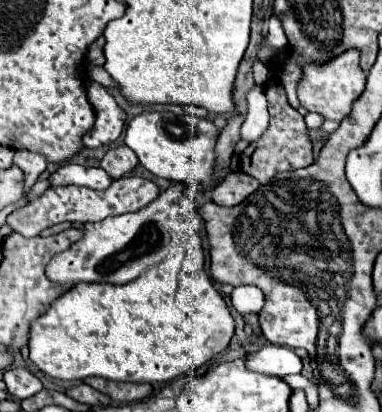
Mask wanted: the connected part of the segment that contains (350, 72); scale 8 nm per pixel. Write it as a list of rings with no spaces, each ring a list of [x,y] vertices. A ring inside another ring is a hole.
[[[358,49],[344,51],[342,55],[330,59],[324,65],[308,63],[306,59],[298,57],[302,67],[302,79],[298,83],[298,99],[302,107],[322,115],[324,119],[342,121],[352,111],[352,103],[362,95],[366,87],[366,71],[362,71],[362,67],[358,65],[358,57],[360,57]]]

